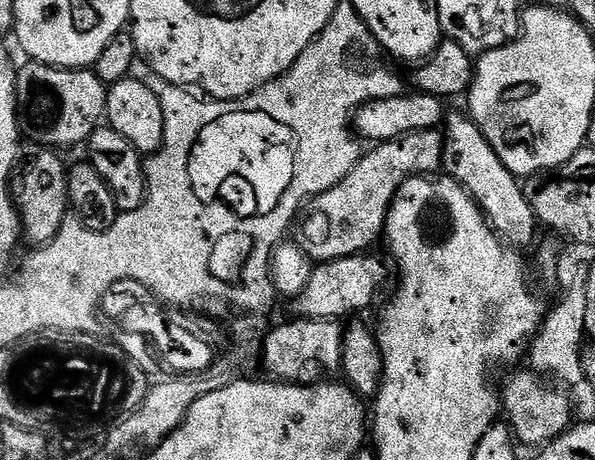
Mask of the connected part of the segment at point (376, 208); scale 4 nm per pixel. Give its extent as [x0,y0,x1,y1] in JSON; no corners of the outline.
[298,130,444,262]

